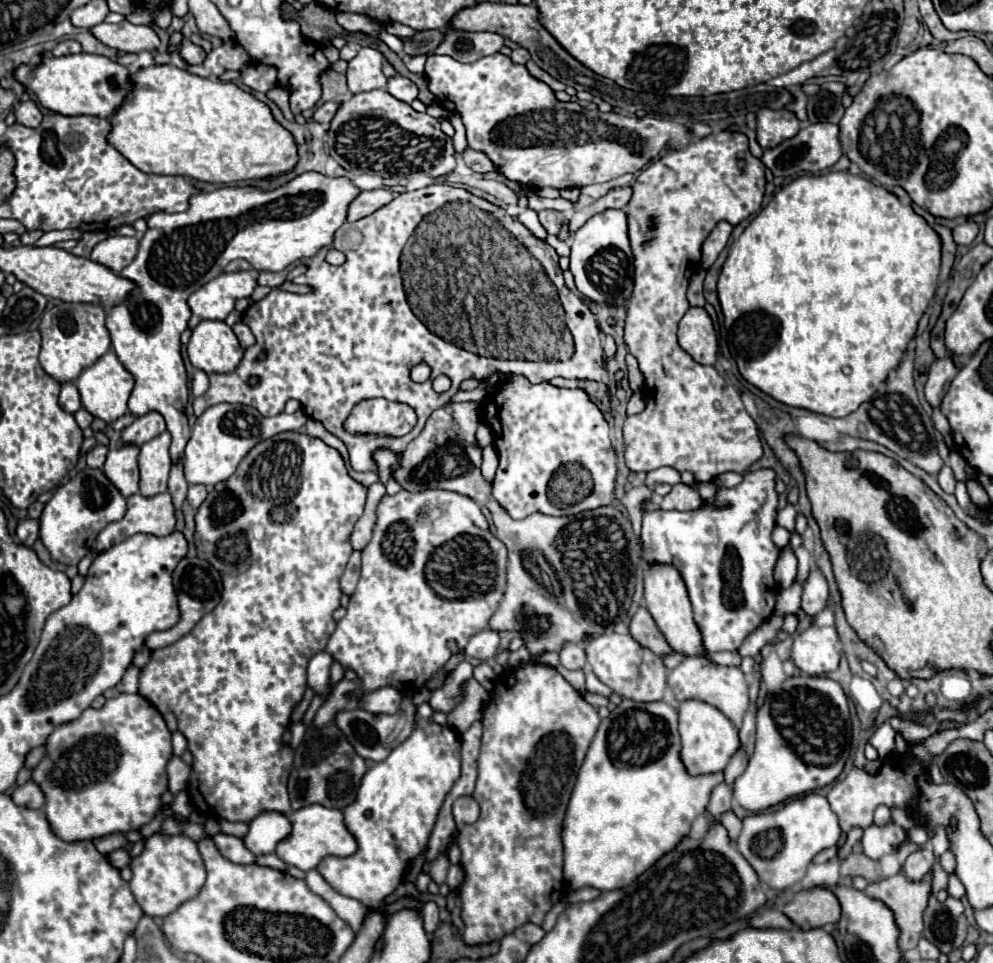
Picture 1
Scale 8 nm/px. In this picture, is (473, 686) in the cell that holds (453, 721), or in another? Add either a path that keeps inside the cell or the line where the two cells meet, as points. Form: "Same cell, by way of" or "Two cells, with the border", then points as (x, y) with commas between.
Same cell, by way of (472, 706)

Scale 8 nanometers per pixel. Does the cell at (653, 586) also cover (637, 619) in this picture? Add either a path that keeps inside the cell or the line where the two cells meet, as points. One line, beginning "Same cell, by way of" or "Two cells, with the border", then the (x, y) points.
Two cells, with the border (644, 606), (652, 615), (656, 626), (666, 637), (674, 653)

